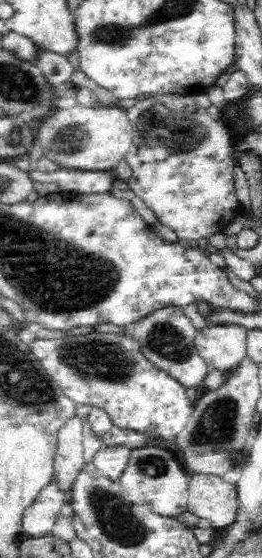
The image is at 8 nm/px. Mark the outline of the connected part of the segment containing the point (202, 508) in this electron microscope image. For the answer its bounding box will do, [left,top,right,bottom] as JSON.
[187,474,237,530]

